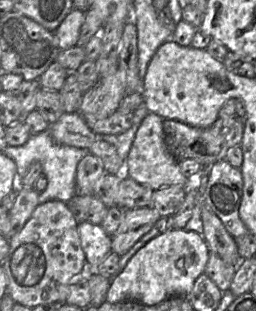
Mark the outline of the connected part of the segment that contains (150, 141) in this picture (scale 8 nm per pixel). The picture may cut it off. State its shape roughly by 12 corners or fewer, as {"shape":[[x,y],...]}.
{"shape":[[143,119],[123,173],[153,191],[189,189],[163,120]]}

